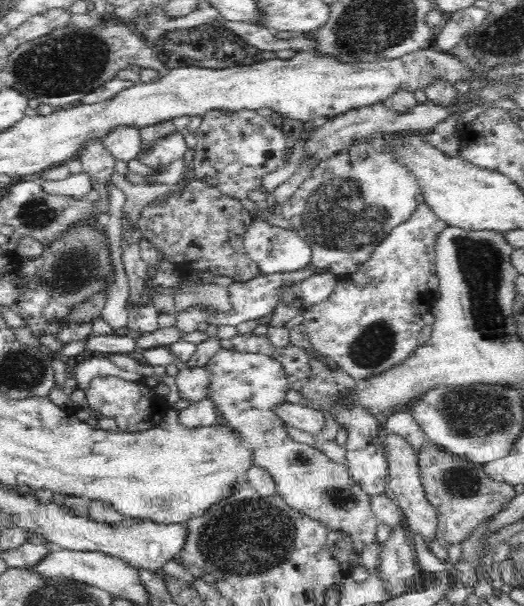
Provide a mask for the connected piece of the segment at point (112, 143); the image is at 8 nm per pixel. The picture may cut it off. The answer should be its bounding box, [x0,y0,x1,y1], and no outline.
[102,127,141,161]

